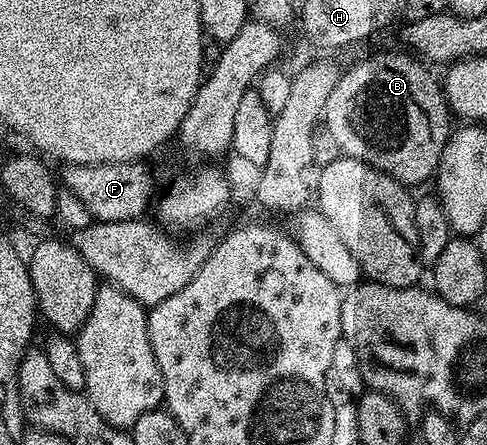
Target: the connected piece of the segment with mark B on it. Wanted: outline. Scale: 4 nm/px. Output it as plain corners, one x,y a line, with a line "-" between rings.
375,53
360,65
353,66
348,73
347,70
340,72
337,87
333,87
329,94
322,116
333,139
337,139
342,156
364,161
366,165
395,178
404,187
419,185
422,181
430,182
434,178
453,129
453,117
447,108
447,98
443,95
440,82
427,70
430,68
422,60
411,57
403,53

